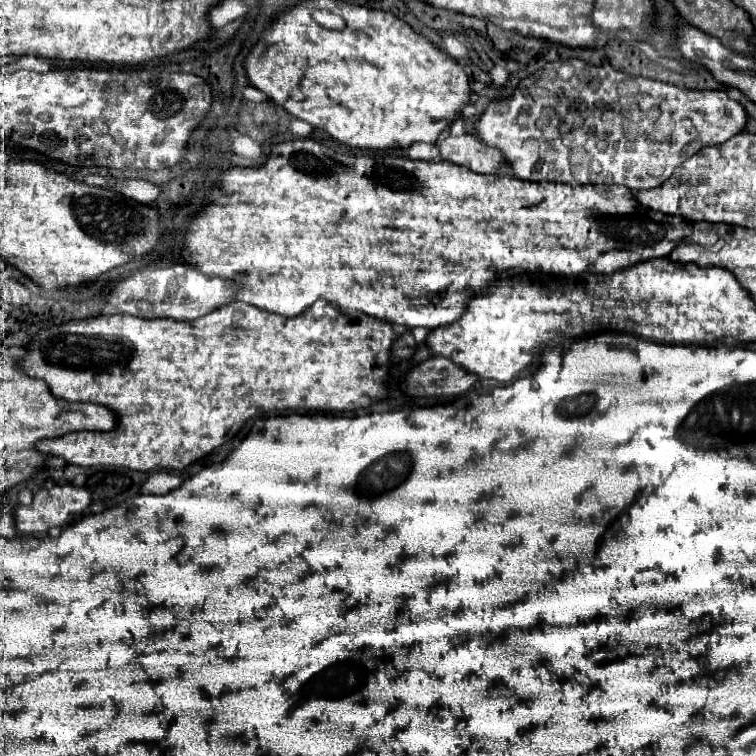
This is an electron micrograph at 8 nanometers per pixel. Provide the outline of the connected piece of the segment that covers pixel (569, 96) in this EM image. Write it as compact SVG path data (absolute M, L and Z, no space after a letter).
M565 60L565 62L549 62L545 64L537 74L525 78L519 82L517 90L513 92L511 98L499 98L493 100L489 104L489 108L485 110L485 114L479 118L475 132L477 138L483 140L485 144L499 148L505 158L509 160L509 174L523 178L523 180L537 180L537 182L565 182L565 184L625 184L631 190L639 192L639 190L647 190L647 188L657 188L661 182L665 182L673 170L683 162L683 156L693 156L693 152L699 152L701 148L709 146L709 144L717 144L717 142L725 142L731 136L739 134L745 130L747 126L747 112L745 108L727 96L725 90L687 90L687 88L679 88L673 84L665 84L659 80L649 80L643 76L627 76L623 72L613 70L611 66L593 66L587 64L583 60Z

